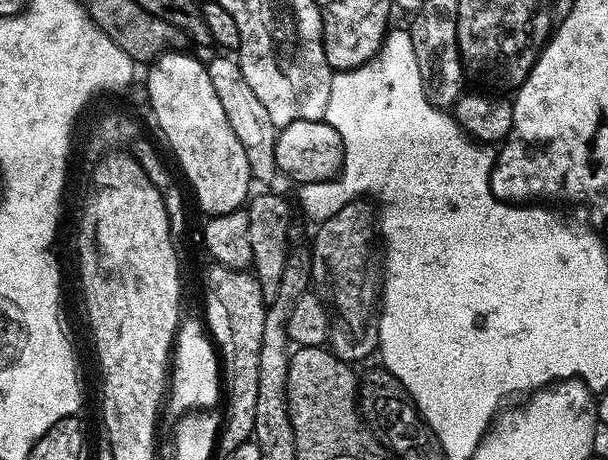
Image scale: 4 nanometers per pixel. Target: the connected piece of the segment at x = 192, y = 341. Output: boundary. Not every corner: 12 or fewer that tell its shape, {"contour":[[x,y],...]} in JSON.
{"contour":[[195,317],[180,320],[164,422],[221,397],[221,358]]}

